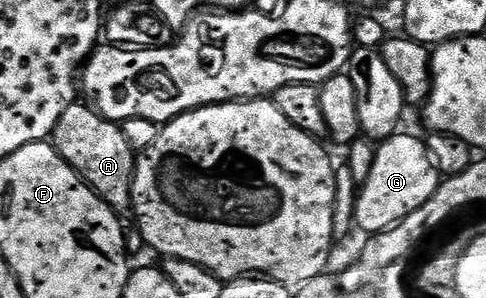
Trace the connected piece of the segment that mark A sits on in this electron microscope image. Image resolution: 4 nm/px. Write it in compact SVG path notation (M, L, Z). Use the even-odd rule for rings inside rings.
M74 103L63 111L51 144L63 158L84 179L87 184L108 203L118 217L130 216L133 207L133 167L135 151L123 139L123 131L116 121L108 121L88 103Z

